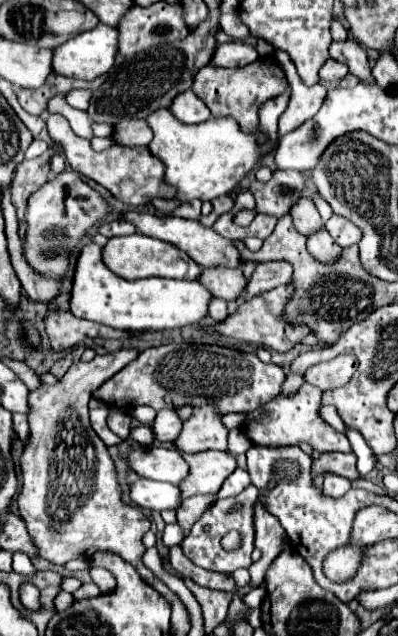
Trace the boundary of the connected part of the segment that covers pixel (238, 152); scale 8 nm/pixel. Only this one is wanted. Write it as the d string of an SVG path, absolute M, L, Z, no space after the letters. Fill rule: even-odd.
M290 89L284 95L262 103L258 111L258 127L254 133L244 133L236 123L236 119L232 117L222 117L222 119L210 117L208 121L198 125L180 123L170 113L170 109L160 109L154 111L150 117L146 117L146 121L154 131L154 139L150 141L148 147L152 155L162 159L162 163L166 165L166 183L178 187L176 199L172 201L154 199L152 201L154 207L164 213L170 213L176 205L188 199L212 201L214 197L228 195L244 177L248 177L256 169L258 161L276 147L280 139L278 119L286 111L288 99L290 99ZM260 135L266 137L266 143L258 143Z

